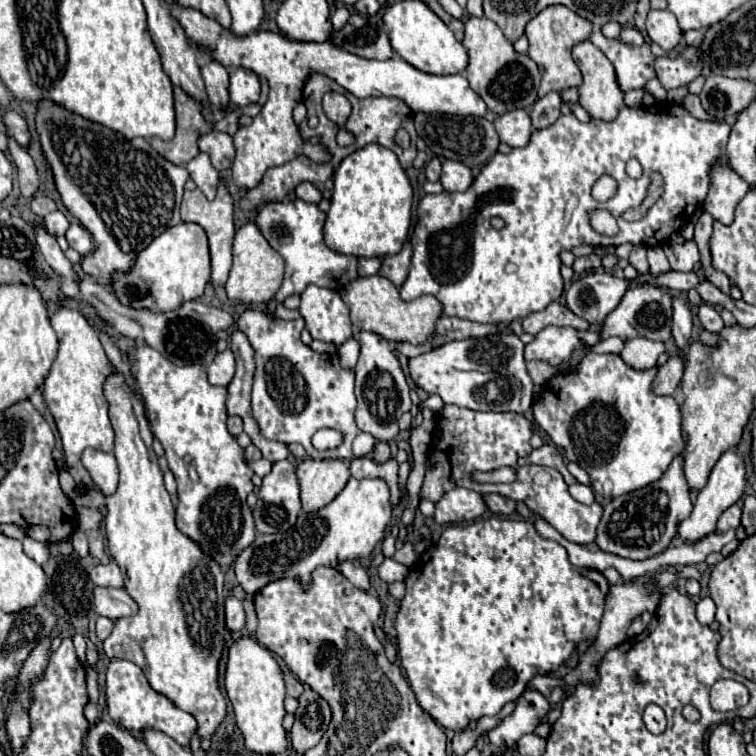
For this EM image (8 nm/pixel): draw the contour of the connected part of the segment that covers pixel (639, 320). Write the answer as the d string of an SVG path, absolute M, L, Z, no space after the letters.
M634 285L626 291L618 307L606 317L604 321L604 331L602 337L618 335L624 341L634 339L634 337L648 337L654 341L668 341L670 339L670 329L672 329L672 295L654 285Z

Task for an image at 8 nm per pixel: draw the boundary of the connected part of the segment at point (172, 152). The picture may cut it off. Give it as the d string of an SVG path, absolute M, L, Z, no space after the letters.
M174 87L174 103L176 103L176 135L172 141L162 139L148 139L150 145L170 163L186 165L194 159L198 151L198 137L202 133L212 131L210 123L206 123L202 115L202 105L186 95L180 87Z

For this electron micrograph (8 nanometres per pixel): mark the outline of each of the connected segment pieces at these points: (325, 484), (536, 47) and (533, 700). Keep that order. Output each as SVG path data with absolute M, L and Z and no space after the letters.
M304 459L296 467L300 501L304 511L318 511L328 505L346 485L350 469L340 459Z
M564 5L546 7L526 25L526 37L530 41L528 55L530 55L530 59L536 61L536 65L542 71L542 83L540 83L538 97L544 97L548 91L560 93L568 87L580 87L582 73L572 59L572 47L576 43L590 39L590 33L592 33L592 23L588 23L588 19L576 15L572 9L568 9Z
M524 691L516 701L516 709L496 729L488 733L488 739L496 747L514 749L518 739L526 733L534 733L538 723L550 711L550 703L538 691Z

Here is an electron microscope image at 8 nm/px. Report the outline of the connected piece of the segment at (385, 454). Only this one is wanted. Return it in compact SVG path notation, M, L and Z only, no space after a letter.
M378 441L374 447L374 461L376 463L386 463L390 459L390 447L386 441Z

